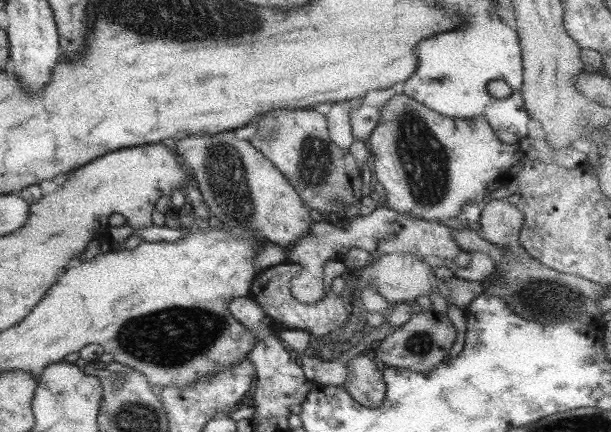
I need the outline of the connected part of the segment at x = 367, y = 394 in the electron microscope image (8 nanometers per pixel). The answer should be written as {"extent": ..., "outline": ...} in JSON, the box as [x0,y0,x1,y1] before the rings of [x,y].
{"extent":[341,352,386,409],"outline":[[[363,352],[347,363],[347,378],[341,386],[355,402],[368,409],[379,407],[386,393],[380,365]]]}

